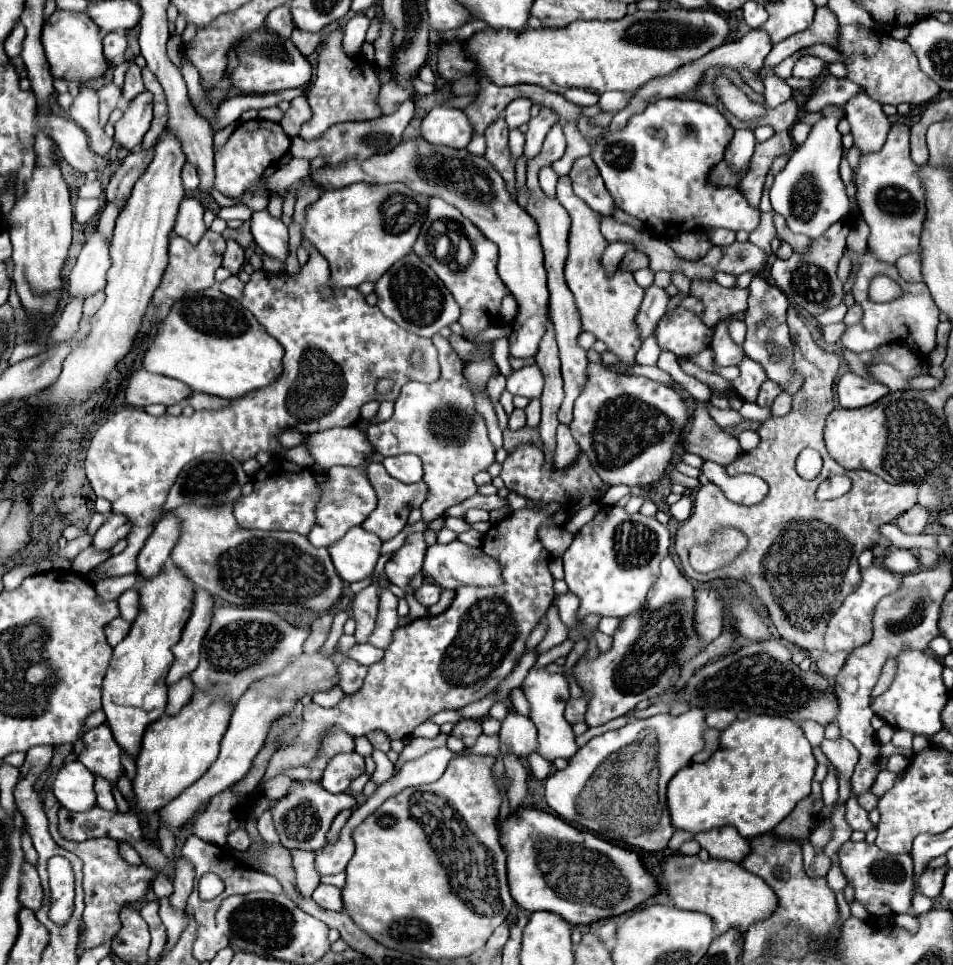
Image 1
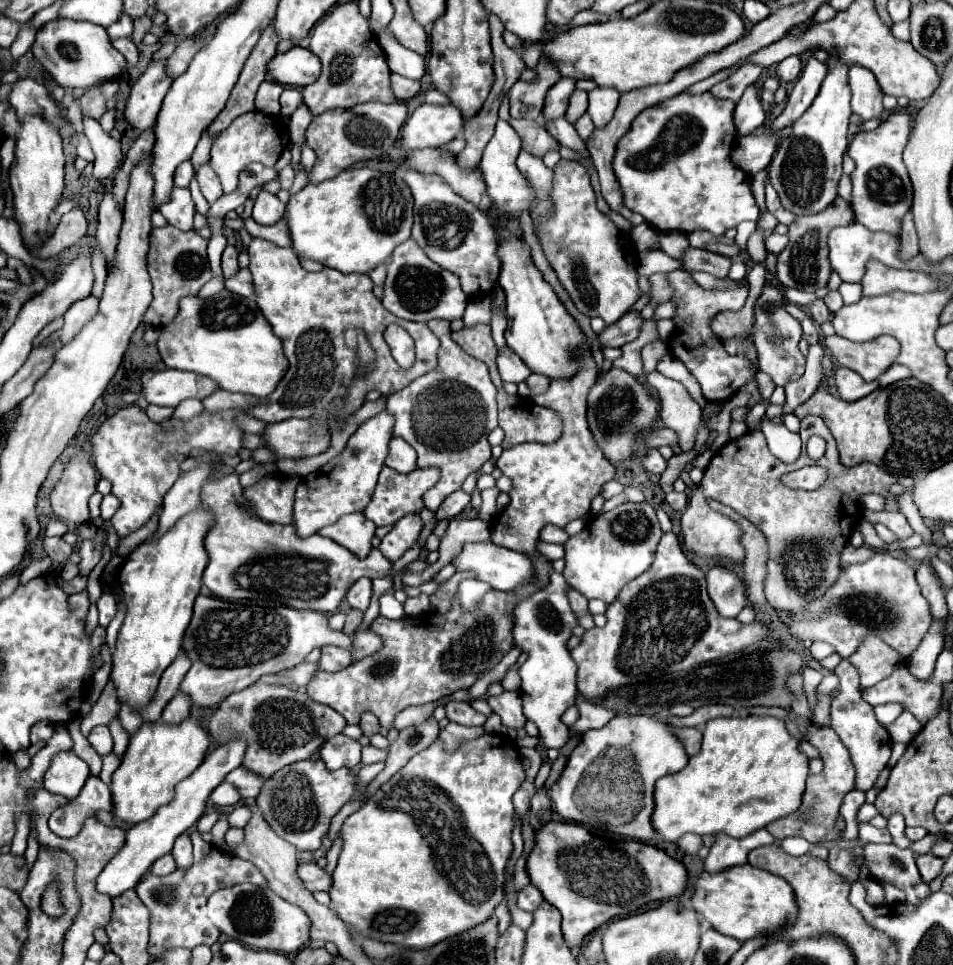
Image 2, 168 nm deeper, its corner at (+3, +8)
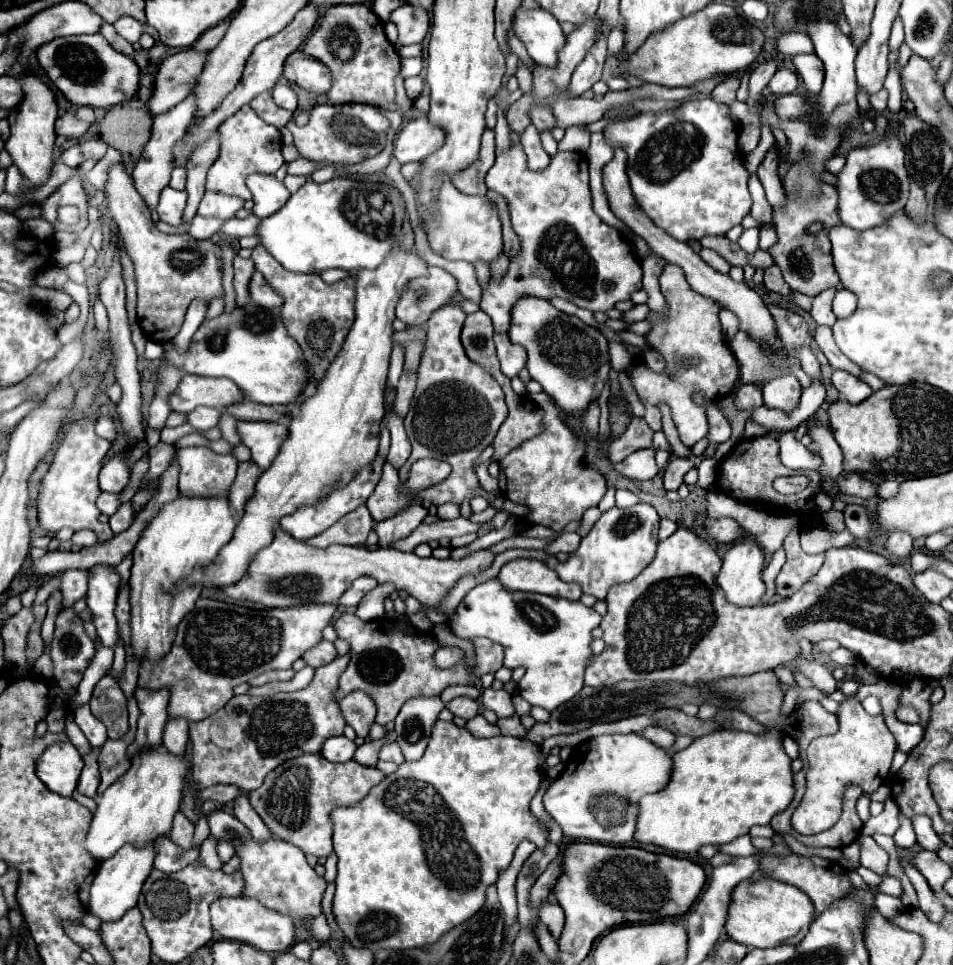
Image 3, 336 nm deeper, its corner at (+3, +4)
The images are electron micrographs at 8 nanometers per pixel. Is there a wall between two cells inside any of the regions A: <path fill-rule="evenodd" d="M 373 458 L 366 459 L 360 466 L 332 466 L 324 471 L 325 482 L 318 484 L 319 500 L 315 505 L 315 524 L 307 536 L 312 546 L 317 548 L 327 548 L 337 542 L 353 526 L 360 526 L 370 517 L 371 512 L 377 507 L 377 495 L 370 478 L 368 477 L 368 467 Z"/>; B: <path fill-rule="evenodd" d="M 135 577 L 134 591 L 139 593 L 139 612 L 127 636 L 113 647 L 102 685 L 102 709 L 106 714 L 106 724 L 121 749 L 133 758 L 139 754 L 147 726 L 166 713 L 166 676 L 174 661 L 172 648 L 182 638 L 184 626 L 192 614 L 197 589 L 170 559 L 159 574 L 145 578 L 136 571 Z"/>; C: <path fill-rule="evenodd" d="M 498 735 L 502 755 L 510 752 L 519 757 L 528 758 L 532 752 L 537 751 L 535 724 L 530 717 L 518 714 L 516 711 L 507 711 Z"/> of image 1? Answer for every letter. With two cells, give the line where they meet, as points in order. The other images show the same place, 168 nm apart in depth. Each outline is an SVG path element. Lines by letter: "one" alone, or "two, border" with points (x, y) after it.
A: one
B: one
C: one

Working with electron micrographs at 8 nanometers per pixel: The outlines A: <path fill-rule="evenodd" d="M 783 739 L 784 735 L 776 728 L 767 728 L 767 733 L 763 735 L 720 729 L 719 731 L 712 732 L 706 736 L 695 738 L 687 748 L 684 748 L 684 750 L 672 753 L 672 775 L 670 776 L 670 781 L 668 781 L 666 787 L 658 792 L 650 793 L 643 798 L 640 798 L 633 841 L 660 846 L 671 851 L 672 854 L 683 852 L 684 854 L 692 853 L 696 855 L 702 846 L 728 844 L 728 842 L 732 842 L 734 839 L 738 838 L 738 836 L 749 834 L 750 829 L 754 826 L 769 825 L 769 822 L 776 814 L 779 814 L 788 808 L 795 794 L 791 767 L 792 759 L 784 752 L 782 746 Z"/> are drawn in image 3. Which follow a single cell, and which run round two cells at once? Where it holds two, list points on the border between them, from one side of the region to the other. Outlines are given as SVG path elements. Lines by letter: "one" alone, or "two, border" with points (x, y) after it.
A: one

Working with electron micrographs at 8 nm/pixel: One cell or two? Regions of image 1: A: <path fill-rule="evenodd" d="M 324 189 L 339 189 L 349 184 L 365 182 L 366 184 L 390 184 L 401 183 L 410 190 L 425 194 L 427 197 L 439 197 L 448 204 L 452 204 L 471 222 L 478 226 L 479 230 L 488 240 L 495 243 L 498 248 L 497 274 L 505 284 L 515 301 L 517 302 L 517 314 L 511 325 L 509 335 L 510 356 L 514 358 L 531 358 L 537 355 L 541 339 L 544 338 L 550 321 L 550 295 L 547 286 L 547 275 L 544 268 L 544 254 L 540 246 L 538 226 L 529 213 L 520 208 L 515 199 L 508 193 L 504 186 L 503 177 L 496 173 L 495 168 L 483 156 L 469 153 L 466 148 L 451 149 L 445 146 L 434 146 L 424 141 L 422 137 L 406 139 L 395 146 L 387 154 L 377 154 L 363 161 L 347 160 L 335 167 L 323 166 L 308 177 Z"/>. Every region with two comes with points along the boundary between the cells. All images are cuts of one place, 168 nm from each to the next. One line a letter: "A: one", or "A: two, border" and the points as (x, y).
A: one

